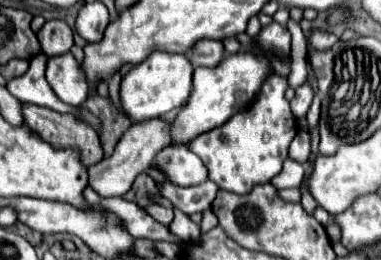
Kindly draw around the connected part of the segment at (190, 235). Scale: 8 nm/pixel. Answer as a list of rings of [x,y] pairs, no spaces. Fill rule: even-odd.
[[[175,211],[175,219],[171,221],[171,225],[169,225],[169,231],[173,233],[173,235],[177,235],[179,239],[187,239],[187,241],[197,241],[199,239],[199,235],[201,235],[201,229],[199,229],[199,225],[197,223],[193,223],[185,213],[181,213],[181,211]]]

